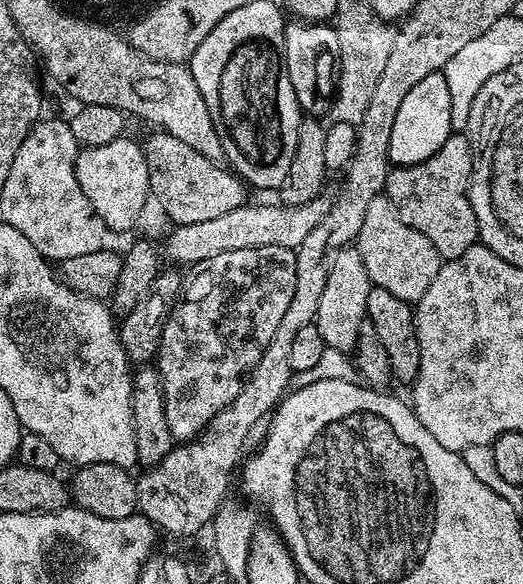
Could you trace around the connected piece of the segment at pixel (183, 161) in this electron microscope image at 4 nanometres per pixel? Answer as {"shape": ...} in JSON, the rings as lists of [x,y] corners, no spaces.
{"shape":[[[166,133],[153,134],[157,135],[149,136],[145,142],[151,195],[154,202],[155,199],[159,202],[160,209],[172,219],[172,224],[193,225],[197,221],[210,221],[248,202],[248,188],[234,170],[228,169],[222,162],[205,157],[193,149],[193,145],[177,141],[177,137]]]}

